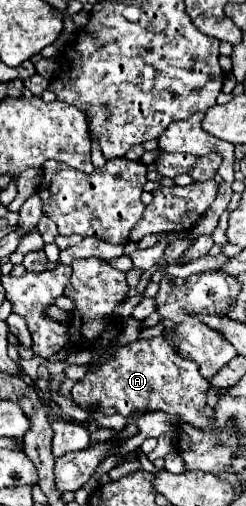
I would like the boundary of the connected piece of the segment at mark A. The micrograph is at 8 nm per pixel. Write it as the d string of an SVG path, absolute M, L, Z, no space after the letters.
M162 337L134 341L128 347L116 351L114 357L106 359L102 365L94 367L84 379L72 387L74 401L90 413L90 403L98 403L98 411L104 415L124 415L130 417L136 409L150 407L154 411L168 411L180 415L198 429L212 429L214 413L206 405L206 391L210 389L208 379L198 373L196 363L182 359L176 351L164 343Z

